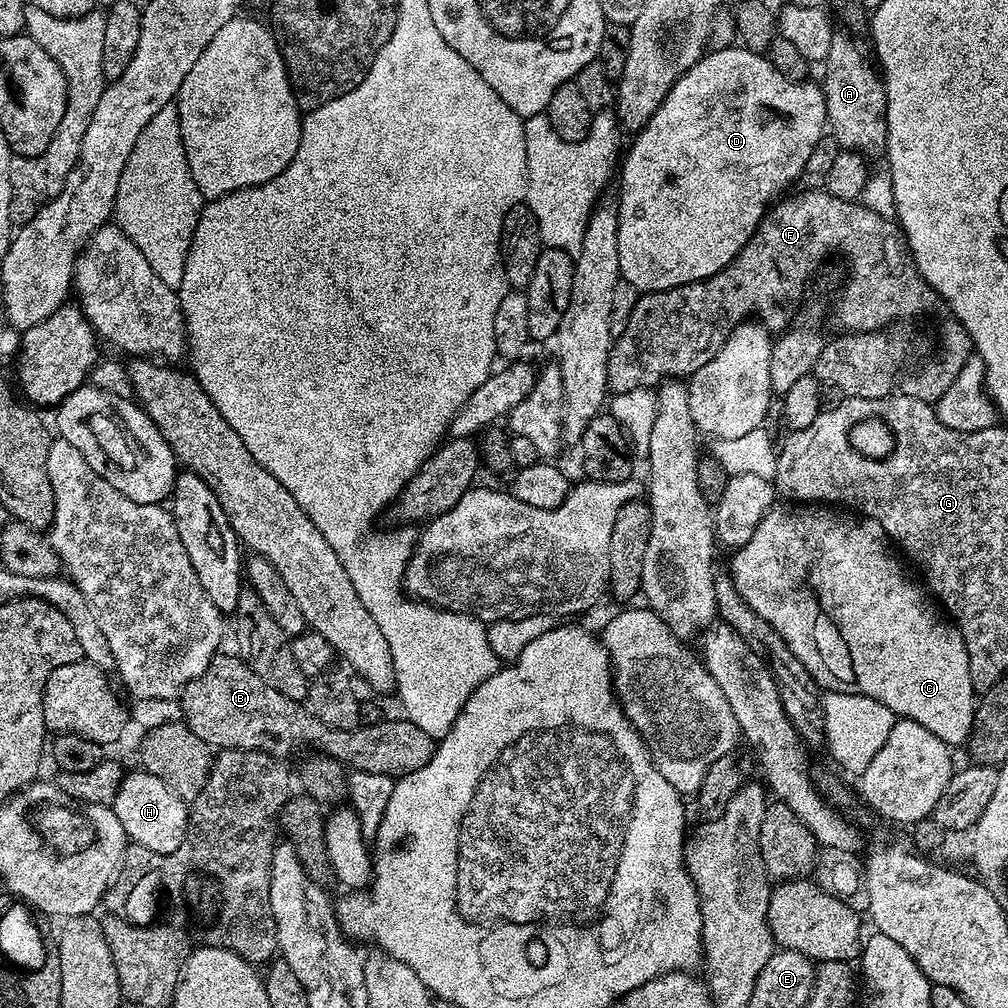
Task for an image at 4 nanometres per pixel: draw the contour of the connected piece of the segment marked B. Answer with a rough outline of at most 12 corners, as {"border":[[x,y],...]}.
{"border":[[239,655],[178,697],[213,749],[315,750],[357,772],[422,770],[435,737],[407,718],[326,726]]}

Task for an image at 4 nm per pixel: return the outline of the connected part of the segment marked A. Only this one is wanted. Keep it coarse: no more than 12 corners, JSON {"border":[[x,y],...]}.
{"border":[[855,35],[822,62],[827,127],[841,149],[888,151],[888,92]]}

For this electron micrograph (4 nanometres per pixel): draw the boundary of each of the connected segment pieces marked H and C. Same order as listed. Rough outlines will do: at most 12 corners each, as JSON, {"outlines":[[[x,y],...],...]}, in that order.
{"outlines":[[[129,771],[111,807],[129,841],[174,854],[189,805],[162,778]],[[773,506],[730,575],[821,689],[950,746],[966,642],[878,522]]]}

